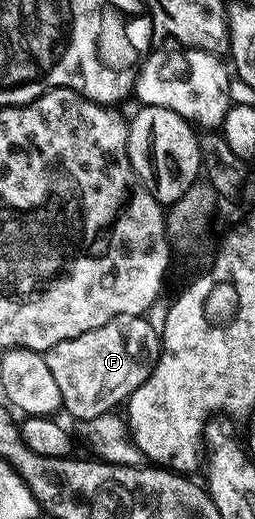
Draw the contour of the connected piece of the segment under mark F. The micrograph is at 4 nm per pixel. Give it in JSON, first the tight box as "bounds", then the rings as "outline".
{"bounds":[45,315,162,420],"outline":[[[121,315],[108,325],[100,325],[100,329],[88,329],[88,333],[80,333],[80,337],[72,337],[68,341],[60,341],[60,345],[52,345],[45,351],[48,369],[52,369],[52,377],[56,377],[56,385],[60,385],[62,407],[71,415],[71,420],[100,417],[115,409],[121,408],[129,400],[130,395],[154,372],[158,357],[162,354],[162,340],[157,326],[149,323],[149,318],[140,315]]]}

